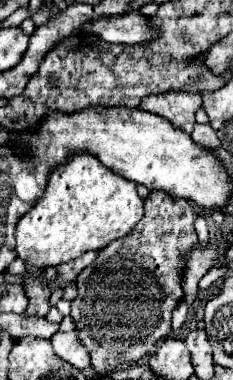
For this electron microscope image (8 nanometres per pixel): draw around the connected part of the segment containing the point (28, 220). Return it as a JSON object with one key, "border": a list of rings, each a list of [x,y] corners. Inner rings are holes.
{"border":[[[72,156],[66,168],[58,168],[48,182],[48,194],[44,194],[36,206],[26,212],[16,224],[16,252],[24,264],[32,264],[38,268],[58,266],[66,260],[78,258],[86,250],[100,250],[108,242],[116,238],[124,238],[142,218],[142,200],[136,192],[136,184],[124,180],[112,170],[104,168],[94,156]]]}

